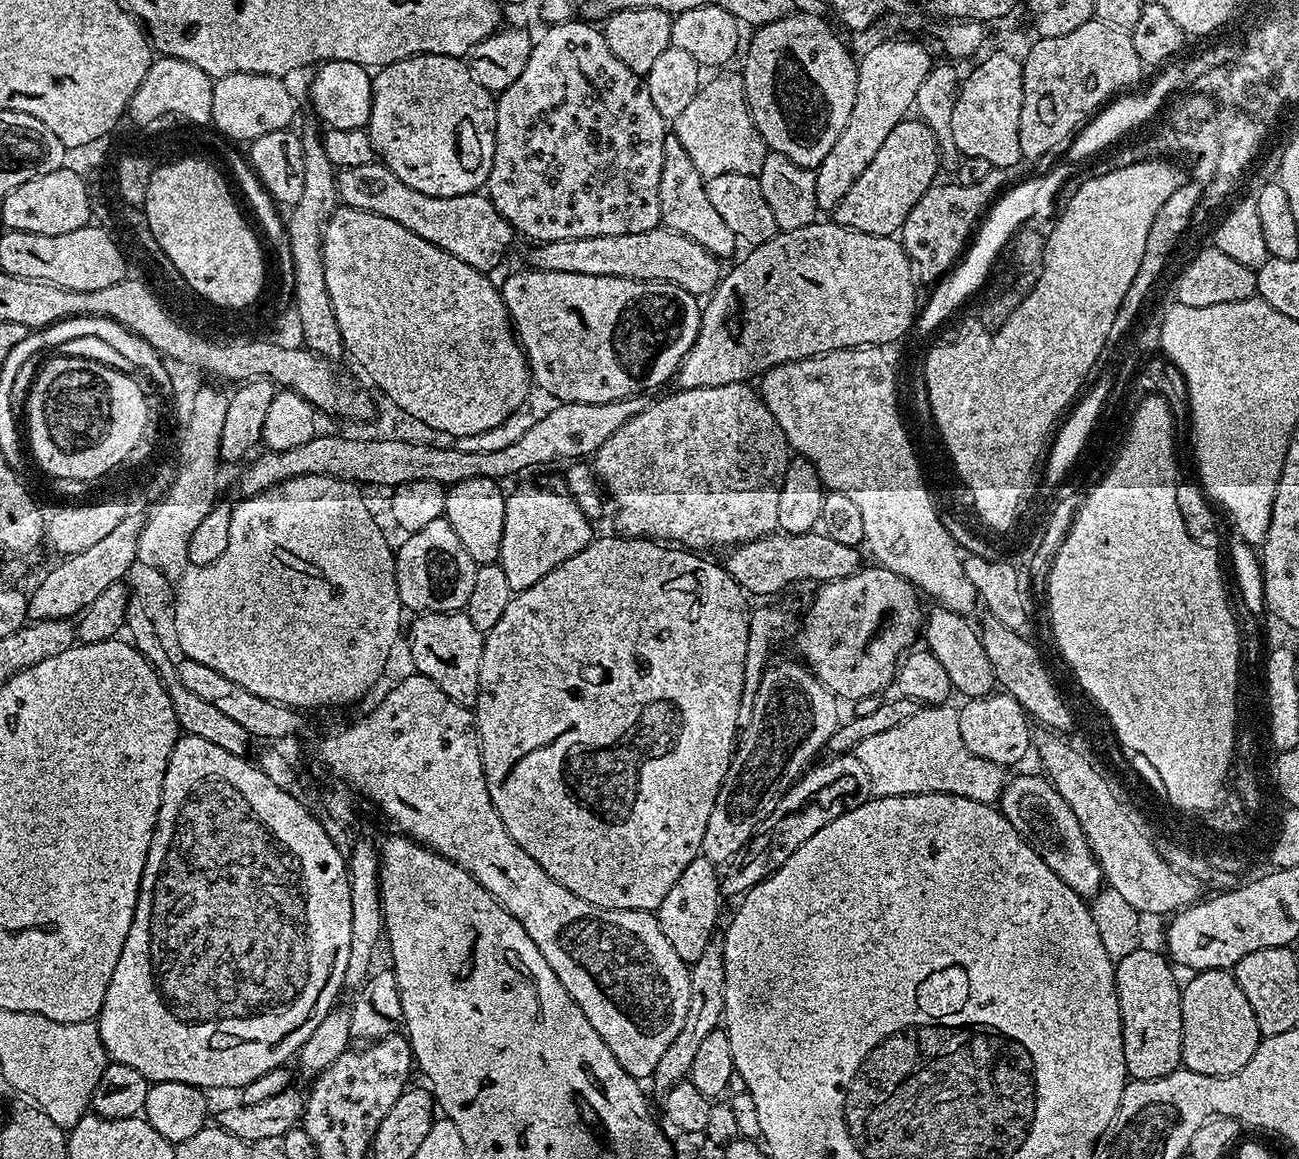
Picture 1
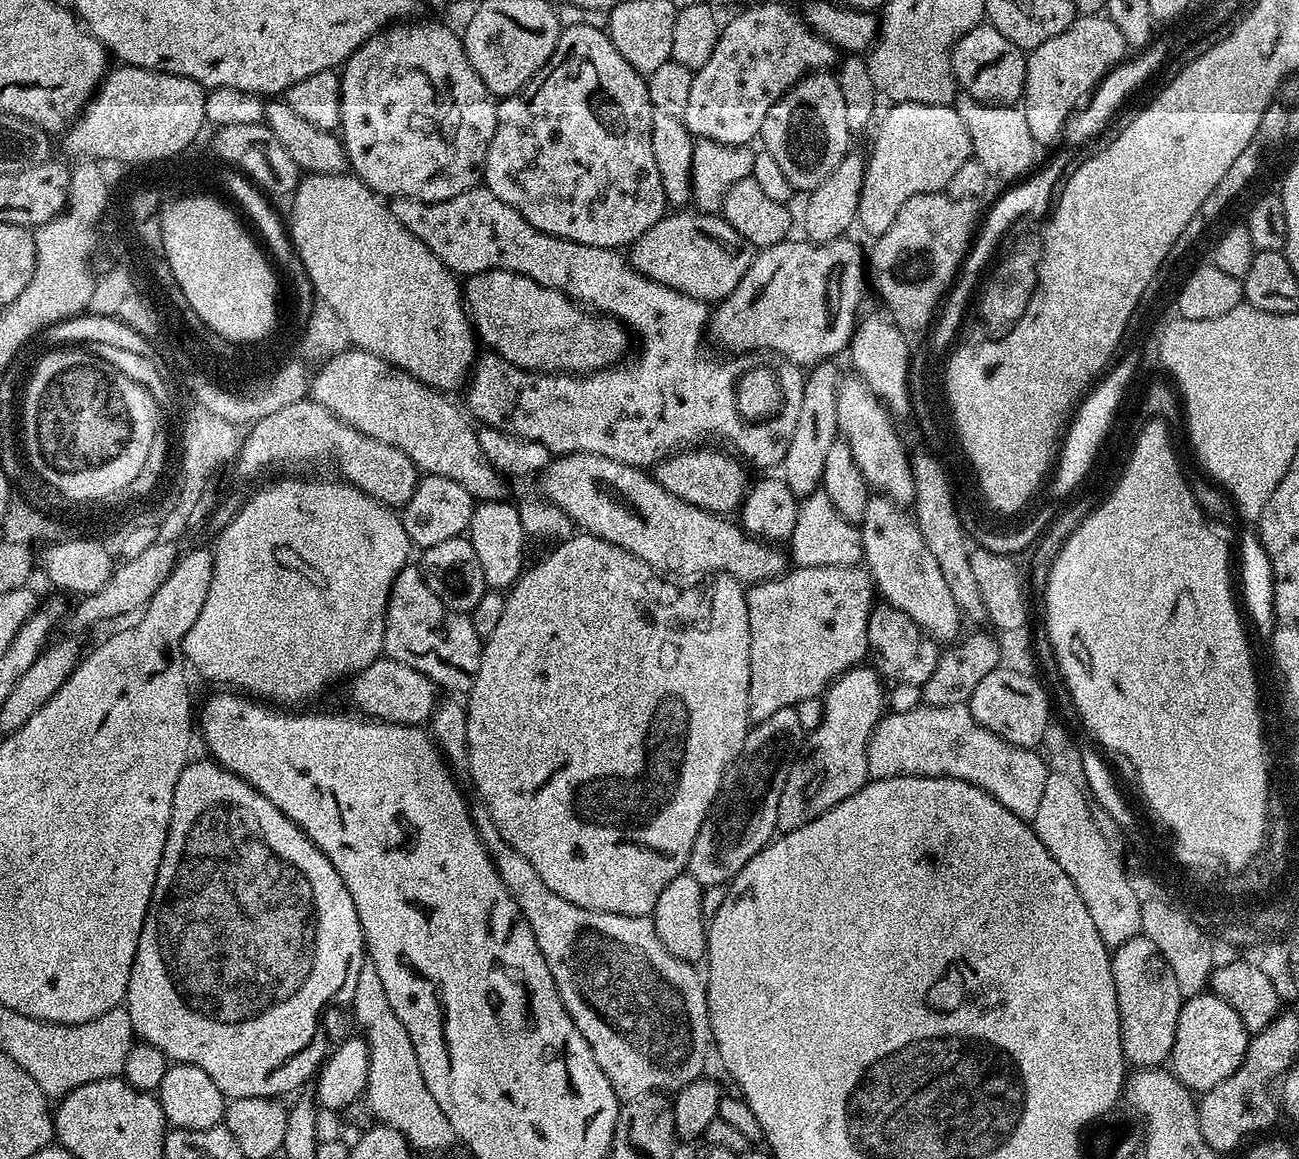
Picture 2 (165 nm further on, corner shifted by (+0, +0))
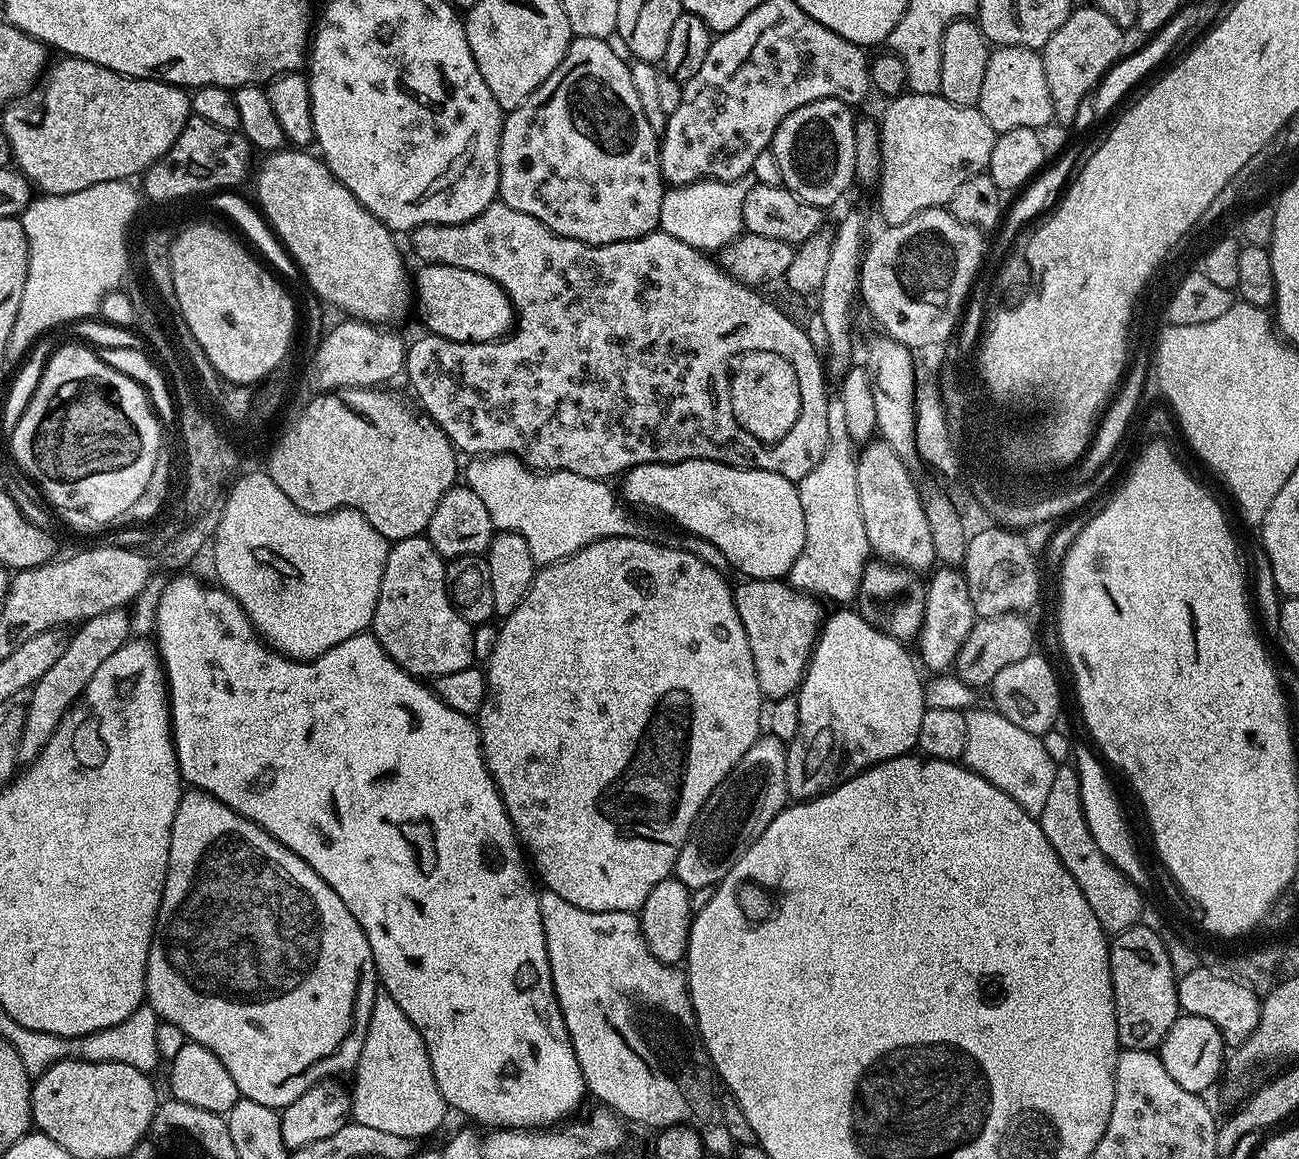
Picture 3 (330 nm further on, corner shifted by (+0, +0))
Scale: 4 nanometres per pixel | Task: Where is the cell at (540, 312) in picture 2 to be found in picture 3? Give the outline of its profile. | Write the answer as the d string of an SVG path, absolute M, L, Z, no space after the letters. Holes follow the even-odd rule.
M424 264L421 272L414 276L414 296L420 300L420 316L429 333L441 336L444 340L481 344L491 340L499 340L513 331L516 322L516 309L513 308L506 290L498 286L486 274L478 274L474 270L462 270L462 266L449 264Z

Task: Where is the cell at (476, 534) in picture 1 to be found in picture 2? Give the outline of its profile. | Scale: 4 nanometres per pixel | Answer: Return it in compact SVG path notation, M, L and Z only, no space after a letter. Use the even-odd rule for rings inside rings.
M507 499L486 500L475 505L466 531L468 541L474 546L474 554L478 554L478 563L482 565L482 574L486 578L489 589L508 590L520 579L525 571L524 543L526 537L519 507L508 504Z

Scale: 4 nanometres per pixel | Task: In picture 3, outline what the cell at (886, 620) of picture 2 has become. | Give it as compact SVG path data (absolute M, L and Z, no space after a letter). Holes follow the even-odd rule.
M872 558L865 566L854 604L870 626L890 634L895 640L912 642L920 635L924 617L924 589L925 585L917 573L909 572L899 564L890 564L887 560Z

